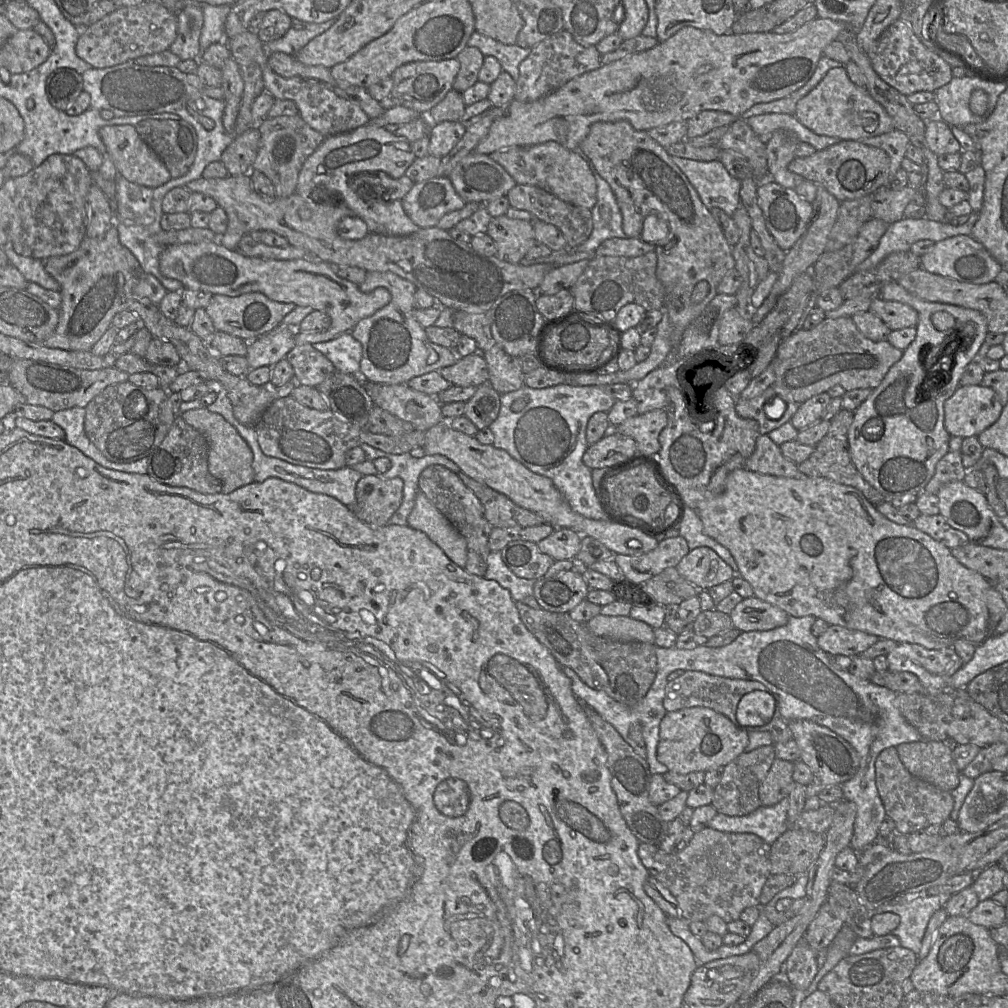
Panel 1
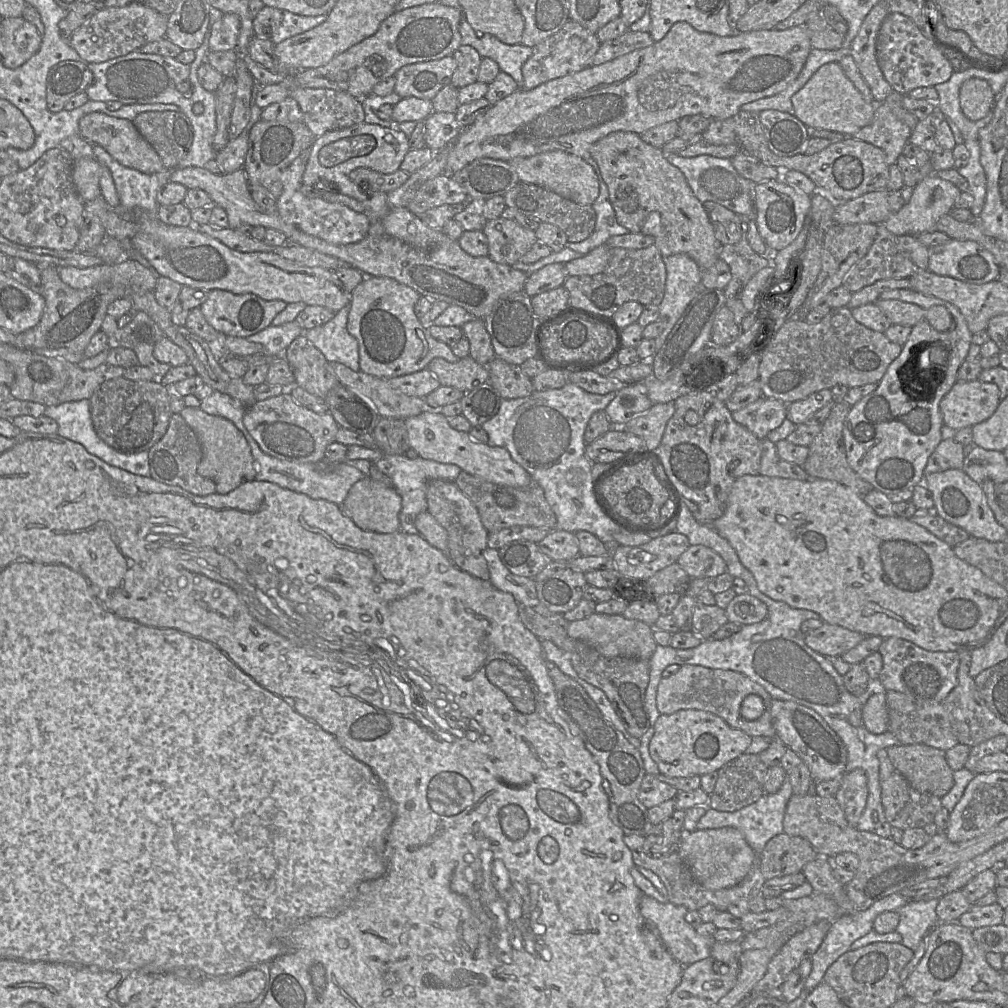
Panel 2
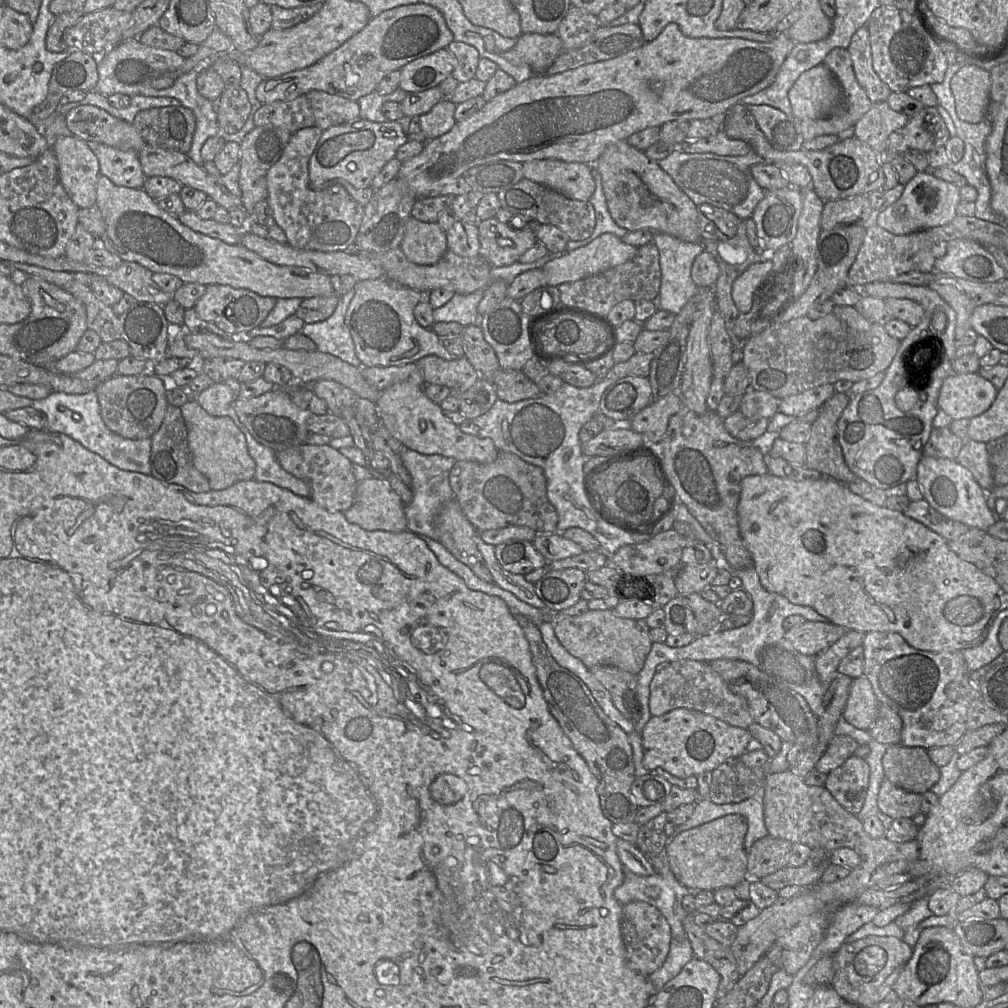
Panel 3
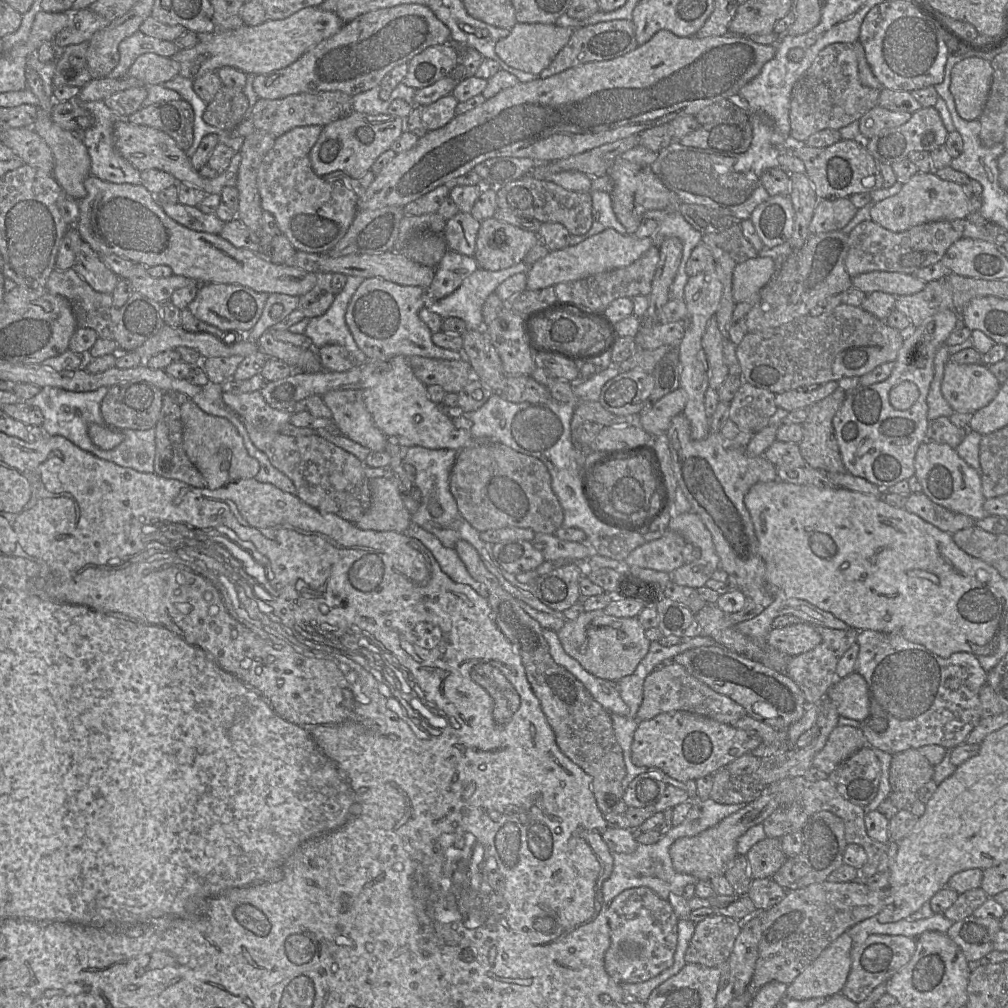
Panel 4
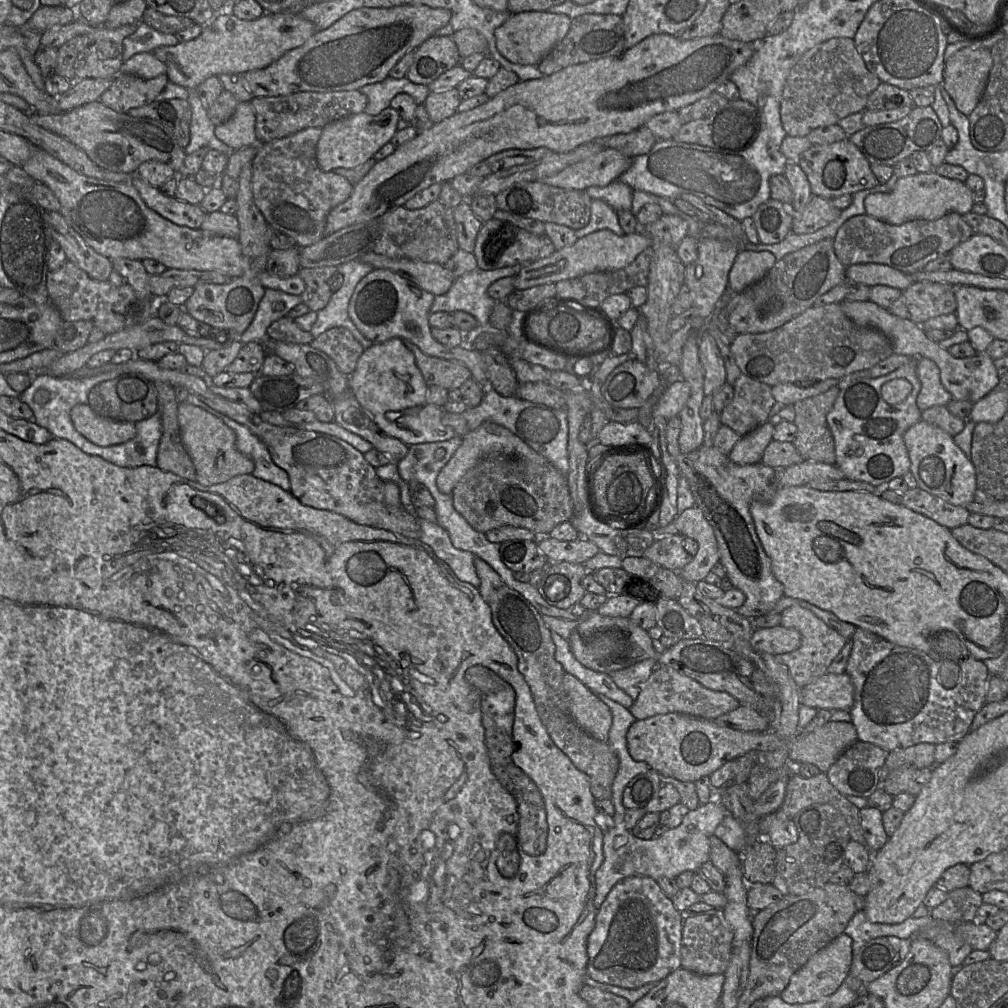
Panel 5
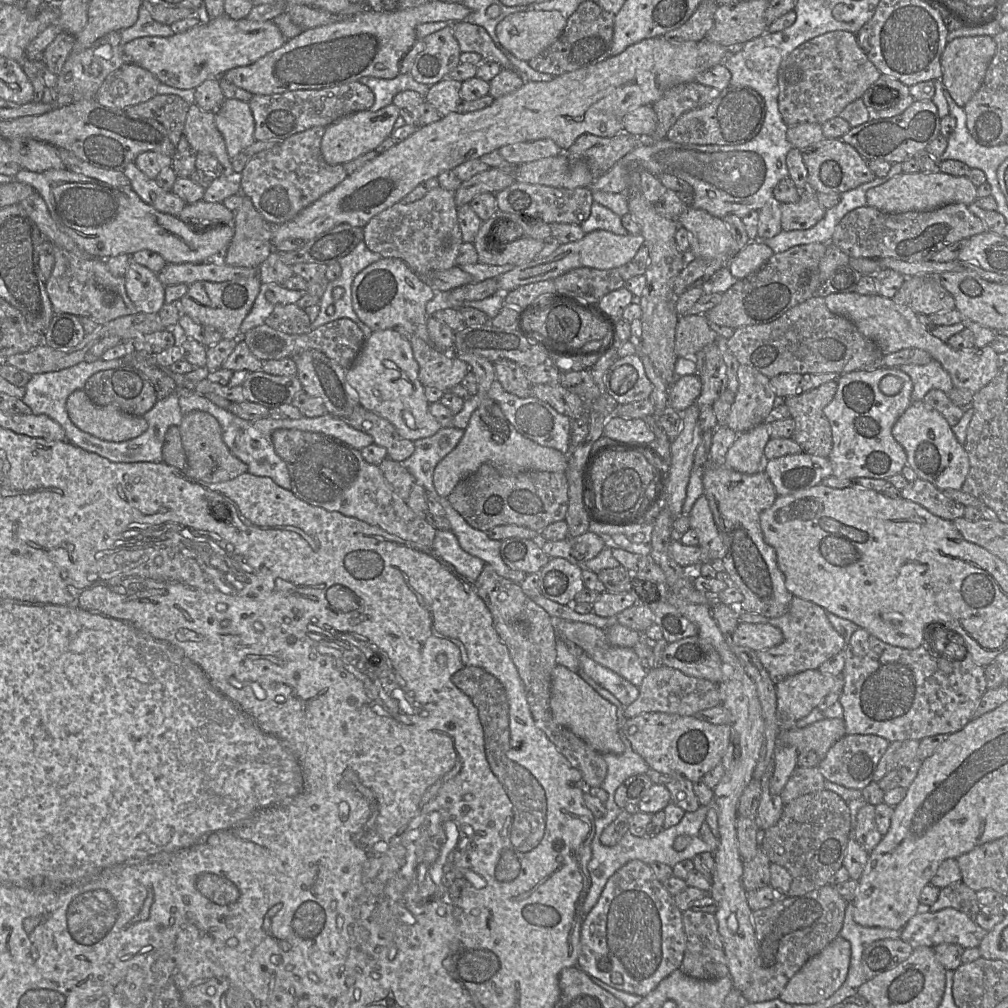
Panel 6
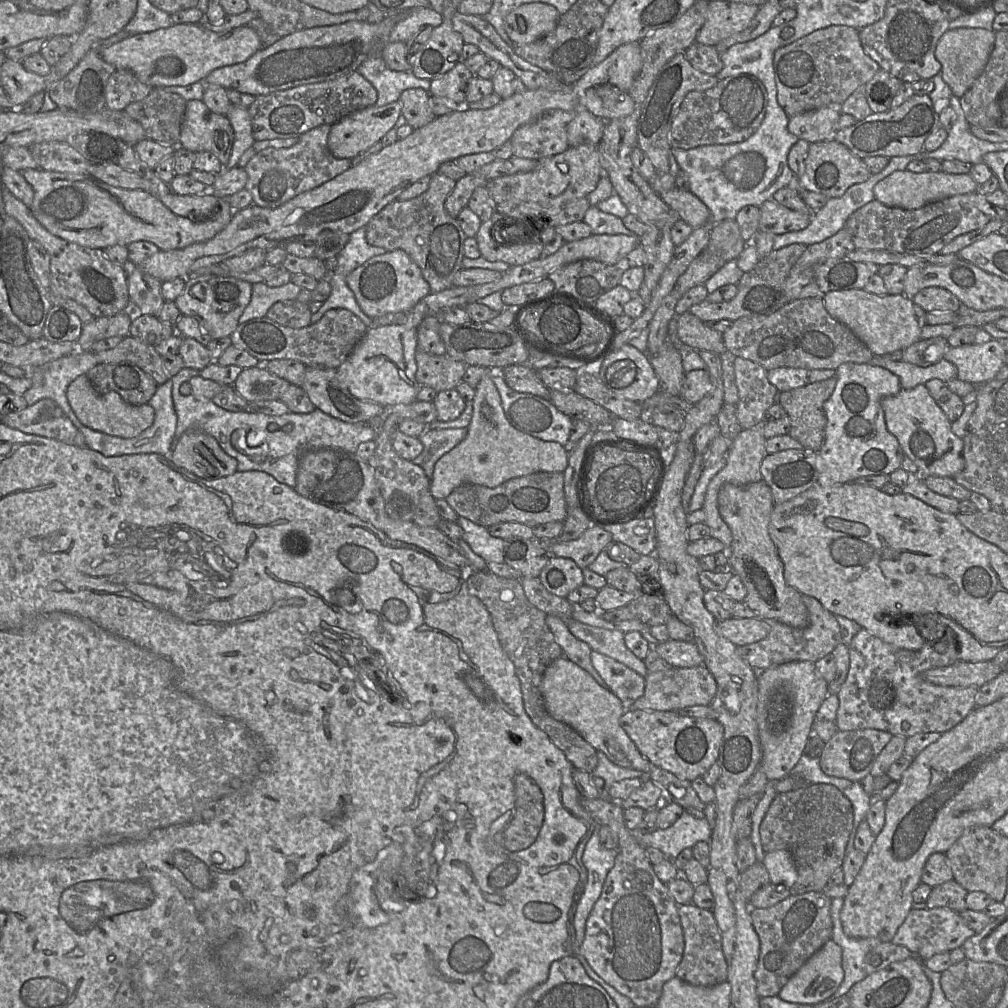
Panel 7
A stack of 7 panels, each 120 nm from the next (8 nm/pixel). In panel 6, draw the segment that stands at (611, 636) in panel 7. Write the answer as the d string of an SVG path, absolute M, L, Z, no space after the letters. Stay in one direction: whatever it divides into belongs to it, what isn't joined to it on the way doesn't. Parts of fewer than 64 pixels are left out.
M553 619L557 637L579 646L597 663L611 669L637 687L647 671L632 648L608 644L605 631L596 626L564 619Z

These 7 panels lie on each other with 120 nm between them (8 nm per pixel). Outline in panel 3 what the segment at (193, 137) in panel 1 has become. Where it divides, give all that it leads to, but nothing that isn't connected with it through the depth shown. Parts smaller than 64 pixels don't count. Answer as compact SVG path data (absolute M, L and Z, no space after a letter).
M182 105L140 111L133 127L147 145L188 153L196 127L193 111Z

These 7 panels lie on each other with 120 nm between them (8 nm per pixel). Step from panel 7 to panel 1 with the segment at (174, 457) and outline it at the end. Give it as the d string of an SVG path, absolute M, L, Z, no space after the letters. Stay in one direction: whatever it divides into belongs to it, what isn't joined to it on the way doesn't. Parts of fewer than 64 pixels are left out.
M201 407L181 412L180 417L206 438L208 443L208 469L211 475L221 482L220 493L228 494L254 481L251 449L238 431L220 414Z

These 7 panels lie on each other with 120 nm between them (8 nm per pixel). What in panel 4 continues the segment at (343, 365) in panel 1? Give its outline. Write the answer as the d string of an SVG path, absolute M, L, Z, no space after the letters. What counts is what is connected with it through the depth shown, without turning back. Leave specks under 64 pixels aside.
M347 276L345 287L335 296L326 313L310 319L304 335L312 340L314 350L325 345L338 344L351 354L356 365L367 362L367 356L356 344L345 319L348 305L364 280L359 276Z

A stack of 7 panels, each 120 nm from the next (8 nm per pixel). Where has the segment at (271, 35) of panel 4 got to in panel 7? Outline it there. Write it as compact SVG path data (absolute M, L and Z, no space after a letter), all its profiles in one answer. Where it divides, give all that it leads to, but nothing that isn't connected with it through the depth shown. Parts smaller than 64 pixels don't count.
M173 24L152 32L129 36L101 47L102 59L117 70L129 70L151 87L186 86L203 82L213 70L242 63L262 49L260 37L249 26L214 32L200 24Z

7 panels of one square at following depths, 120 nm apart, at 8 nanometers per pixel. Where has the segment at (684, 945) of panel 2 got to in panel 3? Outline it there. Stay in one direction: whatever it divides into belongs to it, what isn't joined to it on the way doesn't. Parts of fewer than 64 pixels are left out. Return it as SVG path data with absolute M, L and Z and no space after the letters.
M623 865L623 874L622 884L614 891L615 899L622 905L632 901L643 901L656 907L666 918L671 929L672 939L683 940L687 938L683 920L688 913L683 909L682 900L685 895L693 891L678 882L670 866L663 867L652 875L640 876L631 872Z

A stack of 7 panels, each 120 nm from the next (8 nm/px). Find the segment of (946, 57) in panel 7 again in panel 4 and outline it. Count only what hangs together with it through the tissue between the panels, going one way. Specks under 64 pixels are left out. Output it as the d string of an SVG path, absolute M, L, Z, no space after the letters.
M980 57L965 58L953 67L949 88L961 118L979 119L988 98L992 77L991 62Z

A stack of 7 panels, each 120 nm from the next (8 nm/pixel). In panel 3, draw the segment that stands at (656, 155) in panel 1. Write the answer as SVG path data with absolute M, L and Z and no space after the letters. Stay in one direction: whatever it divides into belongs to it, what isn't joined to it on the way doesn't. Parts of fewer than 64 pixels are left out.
M626 140L618 141L606 148L596 161L596 169L602 177L602 185L609 212L614 221L628 231L648 229L665 233L690 243L703 242L698 217L698 206L674 182L657 161L650 159L644 151L630 146Z

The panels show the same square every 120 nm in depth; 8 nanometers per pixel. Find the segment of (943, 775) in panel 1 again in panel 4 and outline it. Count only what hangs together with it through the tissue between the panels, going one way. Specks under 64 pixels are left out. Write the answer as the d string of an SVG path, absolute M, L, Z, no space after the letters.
M910 748L892 755L889 768L892 791L917 793L933 776L934 766L918 749Z

